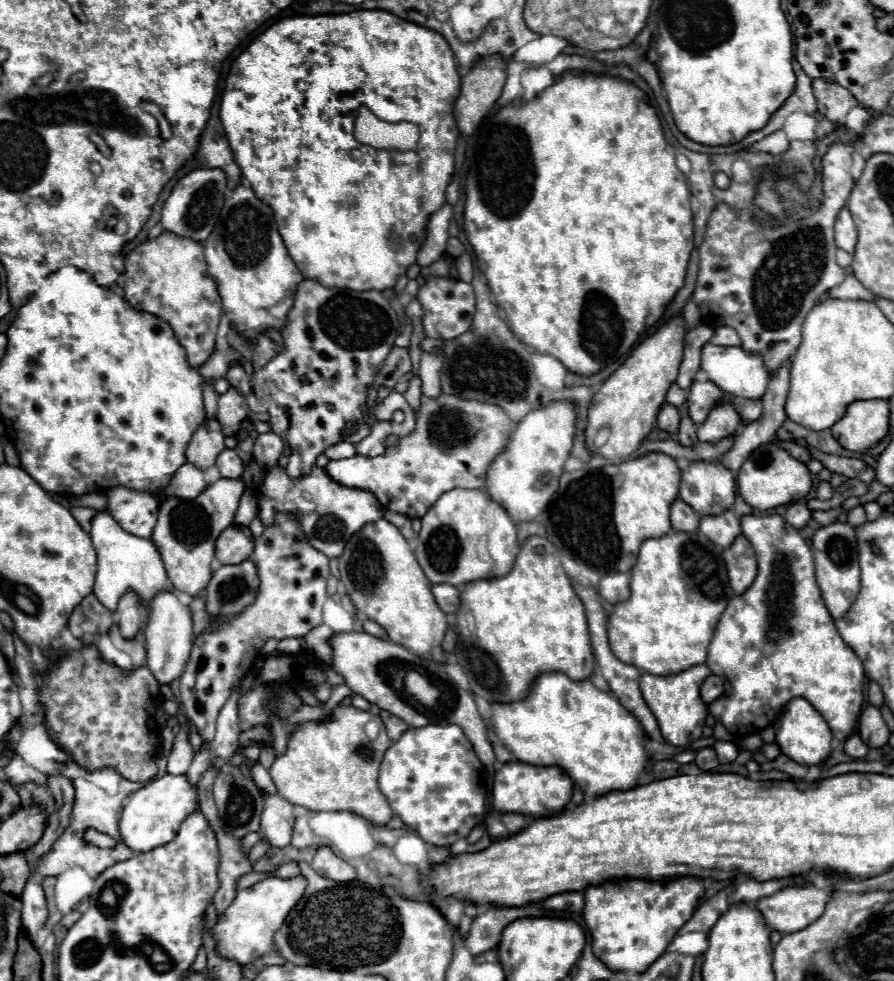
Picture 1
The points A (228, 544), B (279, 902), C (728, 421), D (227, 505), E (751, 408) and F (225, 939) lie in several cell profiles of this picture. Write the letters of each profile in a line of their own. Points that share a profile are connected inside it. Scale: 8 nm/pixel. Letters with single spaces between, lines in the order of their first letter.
A
B F
C
D
E

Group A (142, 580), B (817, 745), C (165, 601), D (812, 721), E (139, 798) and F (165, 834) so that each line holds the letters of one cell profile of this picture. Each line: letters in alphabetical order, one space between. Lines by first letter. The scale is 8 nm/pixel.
A
B D
C
E F

